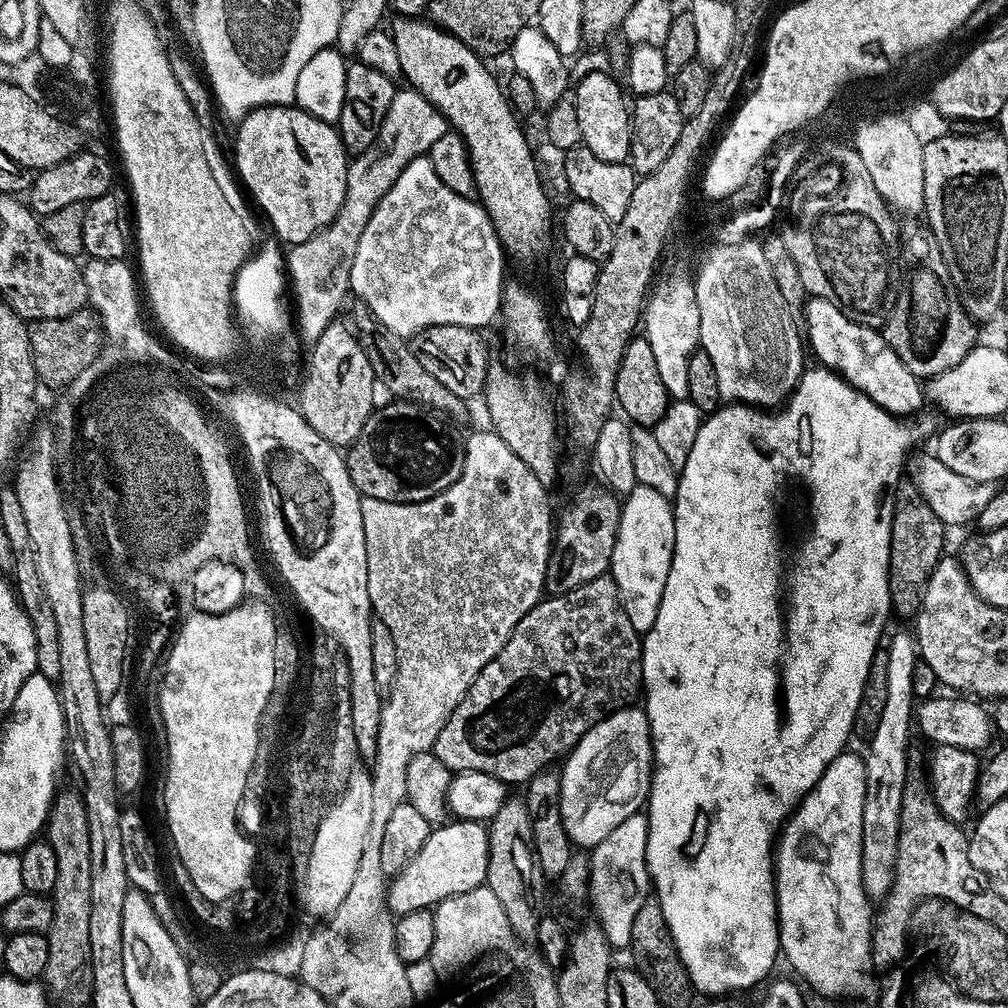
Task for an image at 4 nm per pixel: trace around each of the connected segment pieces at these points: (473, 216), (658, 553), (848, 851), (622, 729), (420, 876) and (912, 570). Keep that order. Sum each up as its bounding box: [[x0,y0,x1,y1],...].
[[348,154,506,338],[610,483,676,634],[774,750,874,997],[558,706,652,850],[386,818,488,914],[888,478,946,617]]

